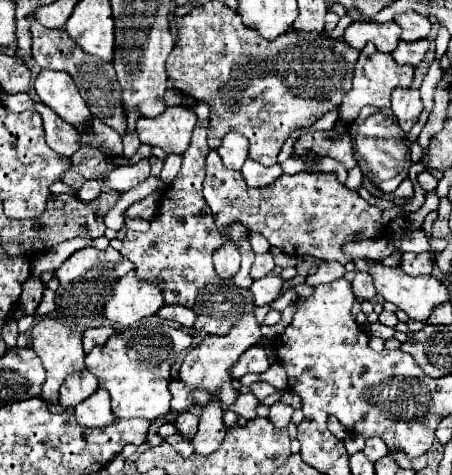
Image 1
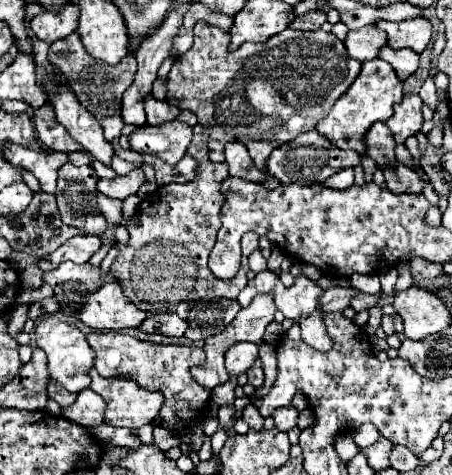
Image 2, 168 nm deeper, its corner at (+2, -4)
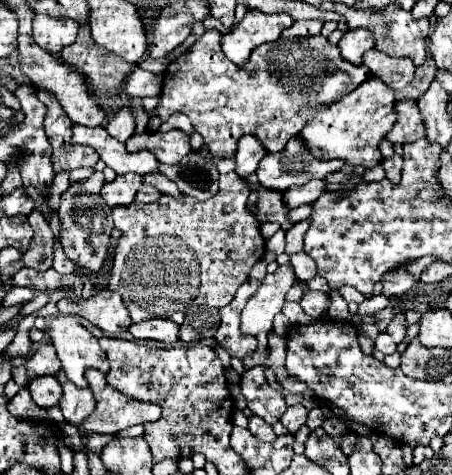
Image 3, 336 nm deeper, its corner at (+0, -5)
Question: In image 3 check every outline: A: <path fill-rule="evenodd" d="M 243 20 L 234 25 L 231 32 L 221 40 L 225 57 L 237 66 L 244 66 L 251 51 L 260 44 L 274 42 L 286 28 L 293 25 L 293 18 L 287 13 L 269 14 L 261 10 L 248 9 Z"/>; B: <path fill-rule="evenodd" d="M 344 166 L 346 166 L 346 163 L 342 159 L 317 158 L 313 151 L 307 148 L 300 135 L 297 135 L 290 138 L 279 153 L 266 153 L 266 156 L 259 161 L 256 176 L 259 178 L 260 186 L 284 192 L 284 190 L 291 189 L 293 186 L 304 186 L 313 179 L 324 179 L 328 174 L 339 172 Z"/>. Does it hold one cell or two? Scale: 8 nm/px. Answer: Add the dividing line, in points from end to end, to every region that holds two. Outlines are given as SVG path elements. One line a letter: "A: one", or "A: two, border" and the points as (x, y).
A: one
B: one

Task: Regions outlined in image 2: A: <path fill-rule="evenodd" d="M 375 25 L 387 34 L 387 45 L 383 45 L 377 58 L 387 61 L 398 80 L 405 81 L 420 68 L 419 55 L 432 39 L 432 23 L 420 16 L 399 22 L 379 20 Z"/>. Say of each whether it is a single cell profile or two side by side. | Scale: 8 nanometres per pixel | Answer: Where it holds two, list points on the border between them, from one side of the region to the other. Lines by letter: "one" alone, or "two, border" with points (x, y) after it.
A: two, border (387, 45), (392, 48), (408, 47), (419, 54)

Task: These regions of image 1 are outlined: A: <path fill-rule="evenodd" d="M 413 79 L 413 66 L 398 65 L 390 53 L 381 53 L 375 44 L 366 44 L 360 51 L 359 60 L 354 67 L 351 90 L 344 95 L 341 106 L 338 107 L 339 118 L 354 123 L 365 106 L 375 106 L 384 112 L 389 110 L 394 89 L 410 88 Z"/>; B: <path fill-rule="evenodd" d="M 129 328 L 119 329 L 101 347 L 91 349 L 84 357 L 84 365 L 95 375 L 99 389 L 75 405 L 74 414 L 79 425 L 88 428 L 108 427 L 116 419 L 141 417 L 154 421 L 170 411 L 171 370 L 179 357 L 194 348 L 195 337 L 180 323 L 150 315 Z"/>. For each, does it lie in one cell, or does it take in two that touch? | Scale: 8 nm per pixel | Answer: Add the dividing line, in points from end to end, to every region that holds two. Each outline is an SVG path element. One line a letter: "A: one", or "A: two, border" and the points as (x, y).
A: one
B: two, border (99, 388), (102, 387), (108, 393), (111, 411), (116, 418)

